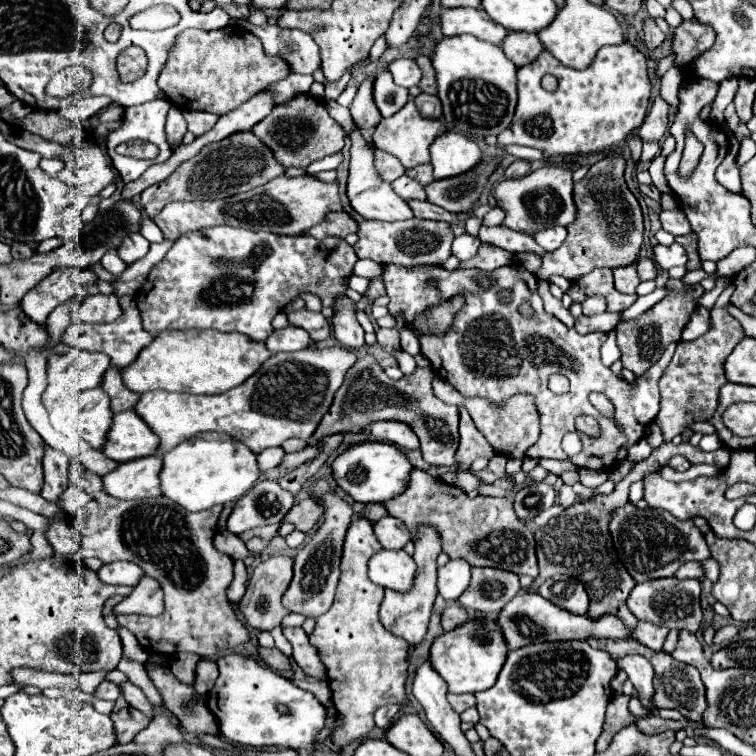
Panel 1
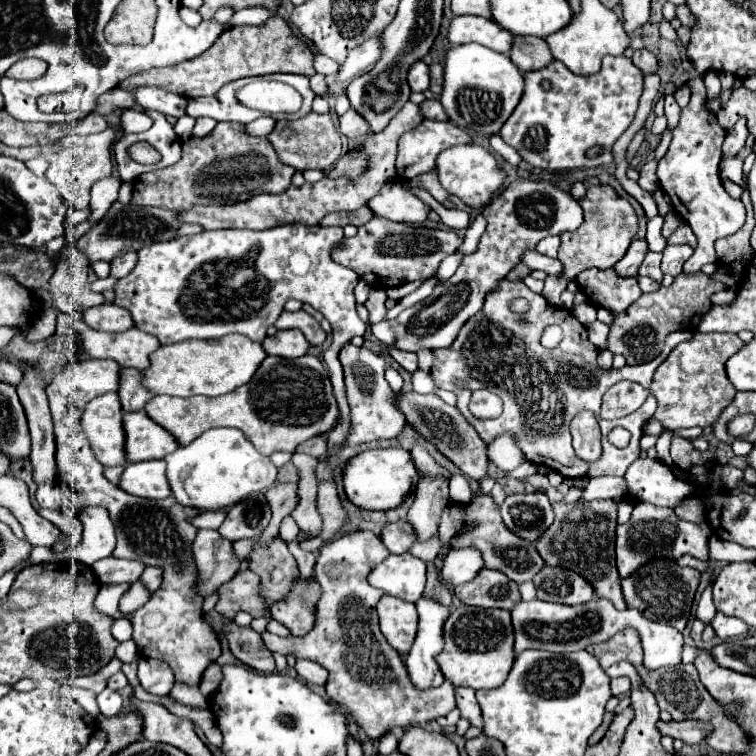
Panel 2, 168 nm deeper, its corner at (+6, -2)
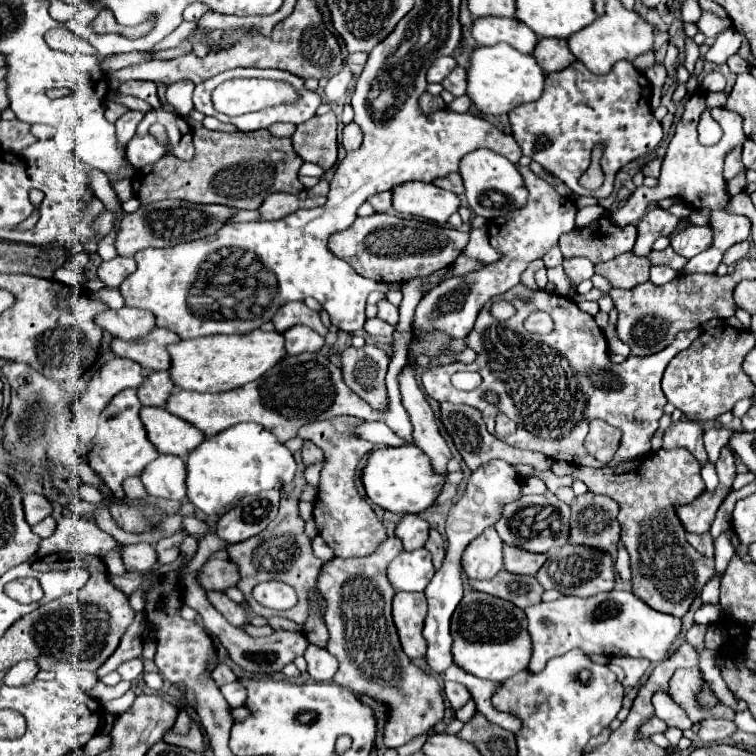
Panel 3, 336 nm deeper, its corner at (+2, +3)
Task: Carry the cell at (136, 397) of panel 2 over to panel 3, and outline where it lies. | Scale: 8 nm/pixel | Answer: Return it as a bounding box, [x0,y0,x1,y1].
[139,371,175,407]

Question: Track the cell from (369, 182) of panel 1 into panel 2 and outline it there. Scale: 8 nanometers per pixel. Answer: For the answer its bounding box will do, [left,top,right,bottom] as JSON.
[367,182,429,224]

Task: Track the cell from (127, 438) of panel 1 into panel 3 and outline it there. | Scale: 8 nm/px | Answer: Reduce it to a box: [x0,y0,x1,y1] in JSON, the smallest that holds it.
[141,407,205,459]

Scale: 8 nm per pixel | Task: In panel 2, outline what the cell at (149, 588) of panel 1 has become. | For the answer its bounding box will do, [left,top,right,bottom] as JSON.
[139,566,163,594]

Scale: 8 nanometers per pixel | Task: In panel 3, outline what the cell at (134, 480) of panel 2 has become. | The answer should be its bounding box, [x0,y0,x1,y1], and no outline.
[141,455,187,501]

